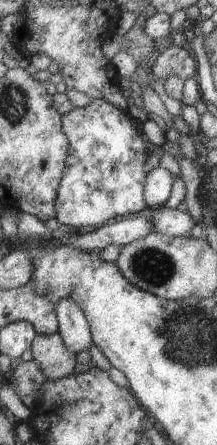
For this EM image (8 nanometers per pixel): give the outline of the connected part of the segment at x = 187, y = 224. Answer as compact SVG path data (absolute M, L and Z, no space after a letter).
M160 206L150 211L150 220L154 222L154 231L171 237L190 236L196 220L188 214L186 208L168 208Z

